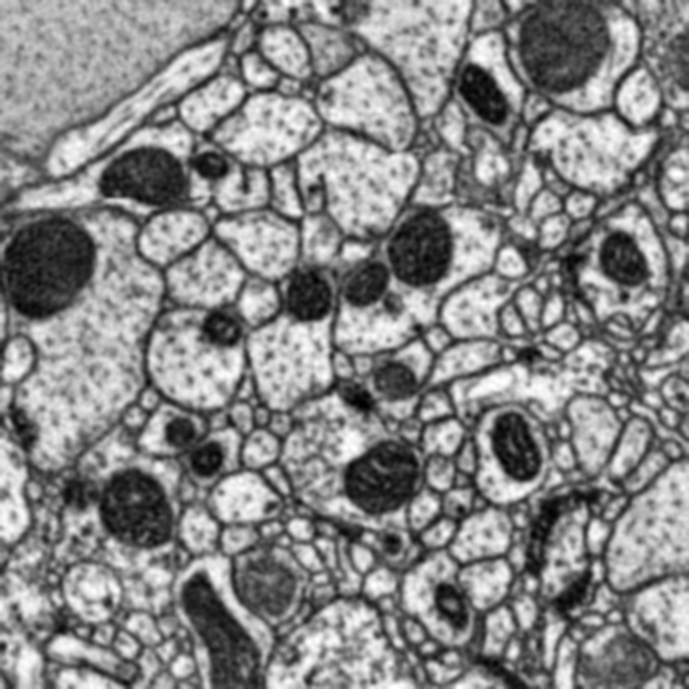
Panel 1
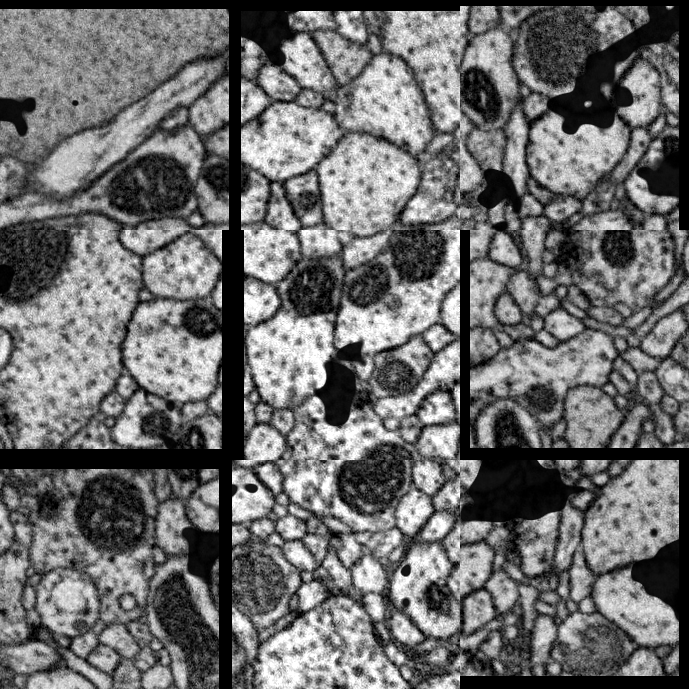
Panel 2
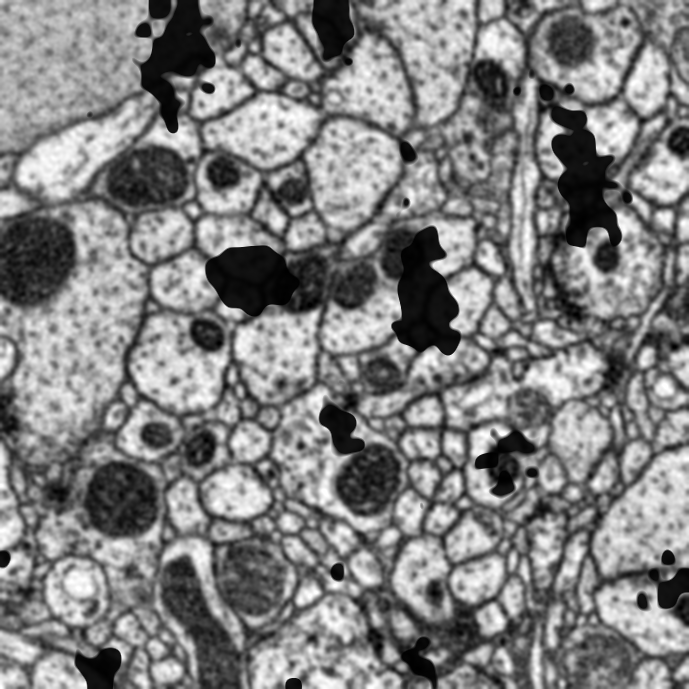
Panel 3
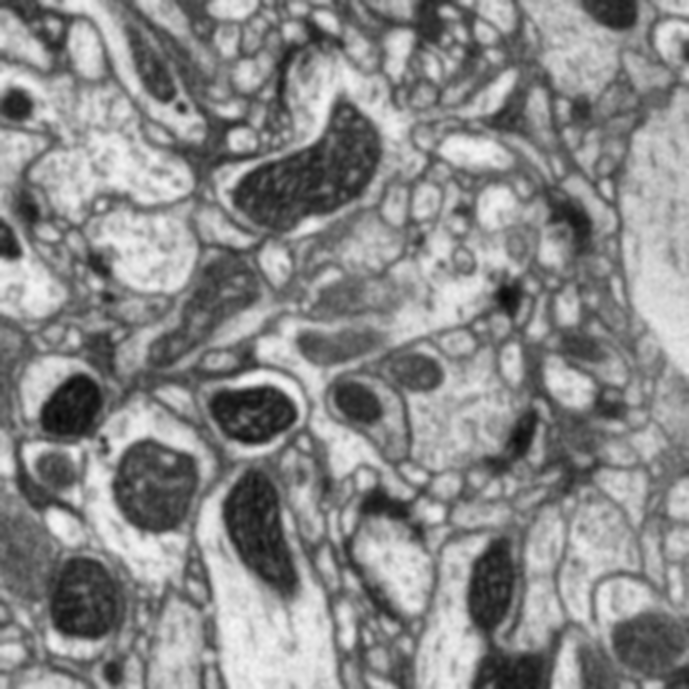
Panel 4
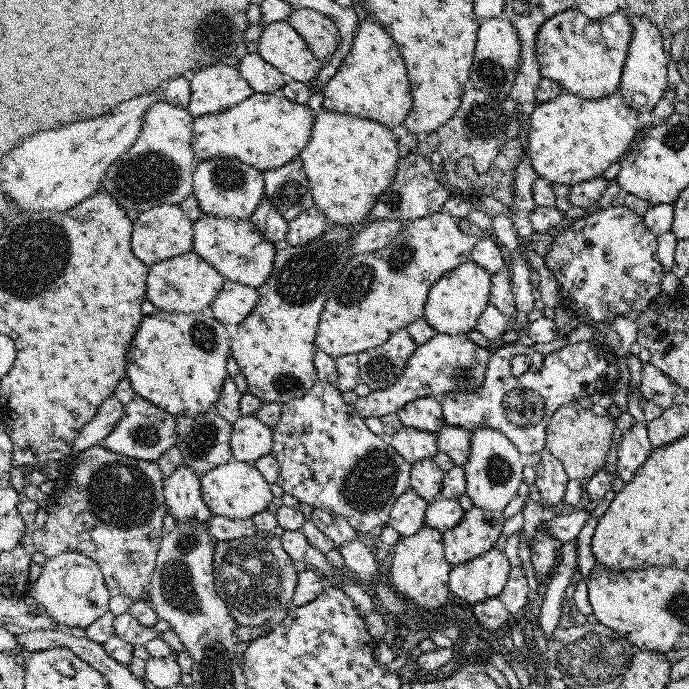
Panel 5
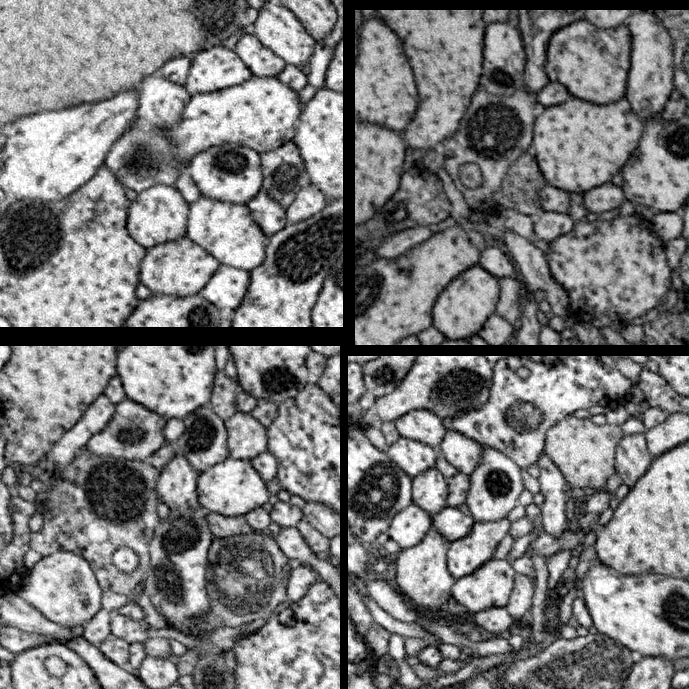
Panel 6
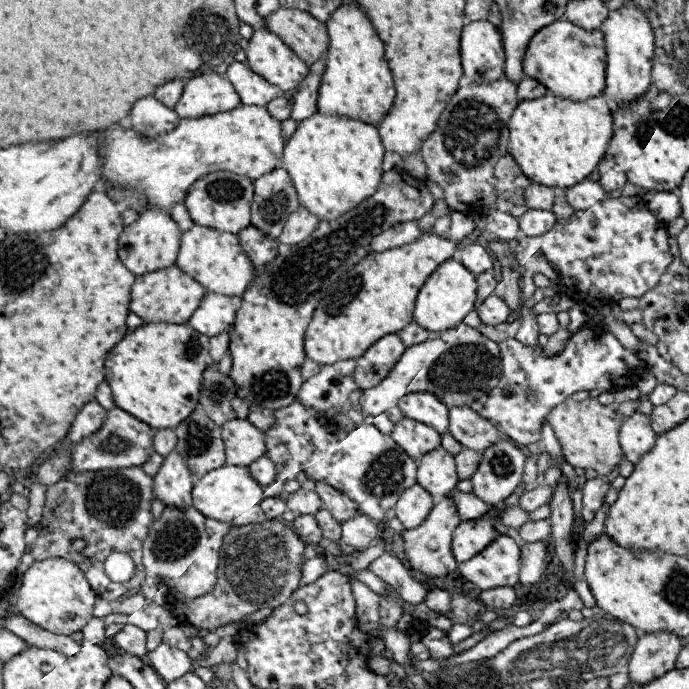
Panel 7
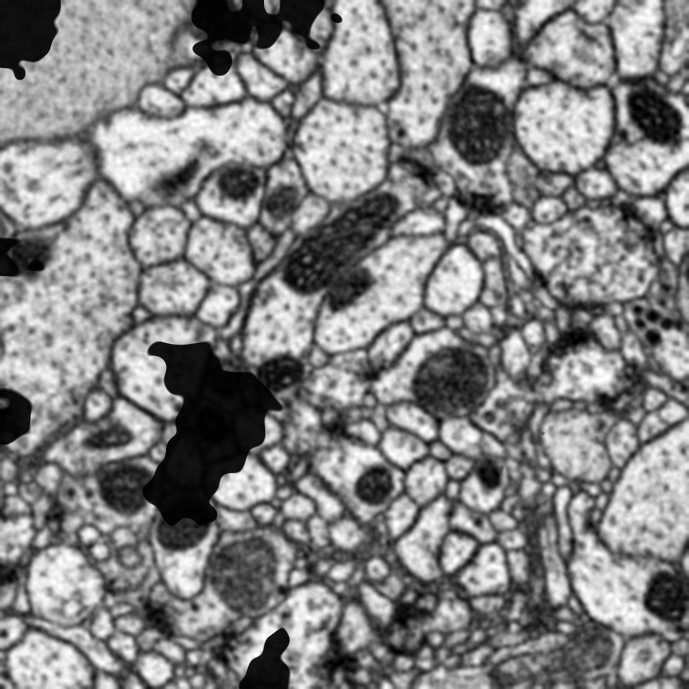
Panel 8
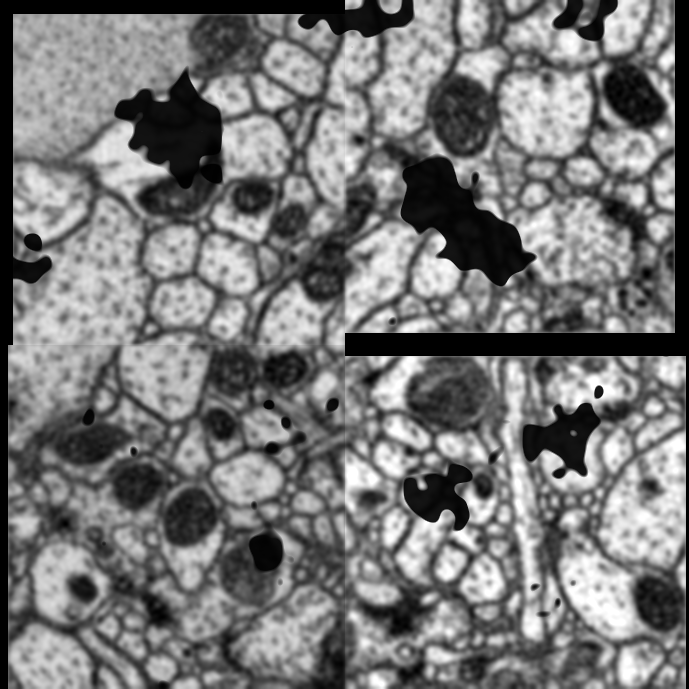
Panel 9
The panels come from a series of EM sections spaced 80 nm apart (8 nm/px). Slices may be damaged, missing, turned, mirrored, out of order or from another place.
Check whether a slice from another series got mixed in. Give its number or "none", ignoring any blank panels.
4

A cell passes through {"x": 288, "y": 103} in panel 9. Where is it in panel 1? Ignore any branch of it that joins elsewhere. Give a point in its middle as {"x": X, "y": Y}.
{"x": 256, "y": 71}

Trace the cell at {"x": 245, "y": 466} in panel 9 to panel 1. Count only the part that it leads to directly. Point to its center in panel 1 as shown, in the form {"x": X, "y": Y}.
{"x": 246, "y": 498}

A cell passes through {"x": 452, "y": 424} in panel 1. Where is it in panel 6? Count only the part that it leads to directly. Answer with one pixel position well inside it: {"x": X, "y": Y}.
{"x": 414, "y": 458}

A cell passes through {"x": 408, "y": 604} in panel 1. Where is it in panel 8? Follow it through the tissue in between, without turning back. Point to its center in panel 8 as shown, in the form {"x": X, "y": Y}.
{"x": 420, "y": 551}

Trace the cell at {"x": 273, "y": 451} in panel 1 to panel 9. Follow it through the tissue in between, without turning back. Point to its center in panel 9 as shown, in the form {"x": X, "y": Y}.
{"x": 267, "y": 429}

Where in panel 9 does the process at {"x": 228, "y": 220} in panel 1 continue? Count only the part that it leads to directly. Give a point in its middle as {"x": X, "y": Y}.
{"x": 231, "y": 266}

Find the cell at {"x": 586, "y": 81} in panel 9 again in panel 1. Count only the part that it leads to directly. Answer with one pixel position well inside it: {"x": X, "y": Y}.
{"x": 597, "y": 153}

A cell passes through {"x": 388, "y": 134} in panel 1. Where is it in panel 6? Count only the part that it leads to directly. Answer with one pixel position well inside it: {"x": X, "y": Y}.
{"x": 382, "y": 89}

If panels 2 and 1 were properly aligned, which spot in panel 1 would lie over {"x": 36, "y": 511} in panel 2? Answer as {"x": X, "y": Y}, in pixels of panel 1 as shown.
{"x": 59, "y": 500}

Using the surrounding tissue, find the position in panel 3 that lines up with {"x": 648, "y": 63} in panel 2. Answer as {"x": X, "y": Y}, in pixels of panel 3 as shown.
{"x": 659, "y": 58}

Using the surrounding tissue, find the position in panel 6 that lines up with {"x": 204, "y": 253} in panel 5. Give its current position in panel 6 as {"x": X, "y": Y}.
{"x": 202, "y": 235}

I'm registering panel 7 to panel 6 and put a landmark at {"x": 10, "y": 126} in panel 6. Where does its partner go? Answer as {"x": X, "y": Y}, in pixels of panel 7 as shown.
{"x": 2, "y": 153}

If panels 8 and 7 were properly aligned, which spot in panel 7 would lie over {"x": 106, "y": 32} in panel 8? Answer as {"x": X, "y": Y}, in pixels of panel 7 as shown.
{"x": 96, "y": 41}

